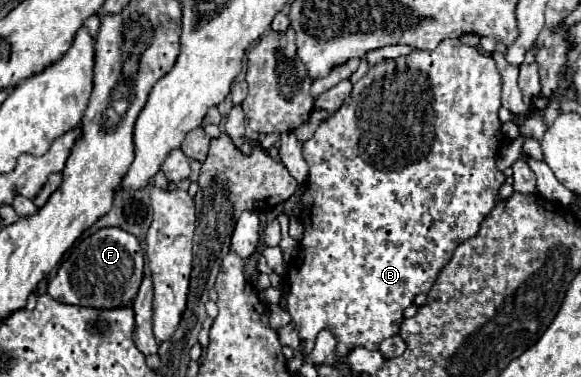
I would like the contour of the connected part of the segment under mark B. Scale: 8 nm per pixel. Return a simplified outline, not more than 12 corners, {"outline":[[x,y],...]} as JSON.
{"outline":[[495,60],[367,76],[313,138],[287,312],[377,350],[505,182]]}

